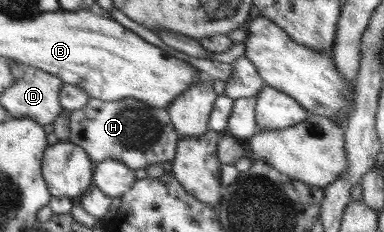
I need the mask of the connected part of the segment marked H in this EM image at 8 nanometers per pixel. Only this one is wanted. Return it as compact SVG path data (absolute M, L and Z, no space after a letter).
M90 97L88 103L70 113L68 142L81 147L93 163L105 159L121 159L127 151L139 147L147 149L153 145L155 135L155 163L172 162L181 135L170 121L166 108L157 109L151 105L125 97L121 101L101 101Z

